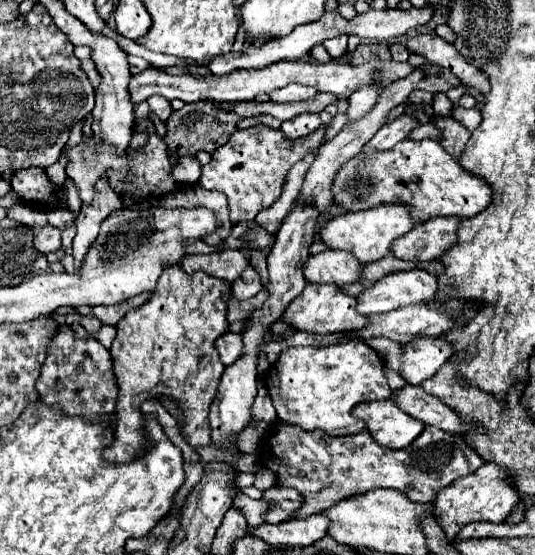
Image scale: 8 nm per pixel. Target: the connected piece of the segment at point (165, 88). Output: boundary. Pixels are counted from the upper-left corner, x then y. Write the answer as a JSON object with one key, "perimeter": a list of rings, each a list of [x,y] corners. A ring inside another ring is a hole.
{"perimeter":[[[371,60],[363,66],[353,66],[353,64],[339,64],[339,62],[275,62],[271,66],[265,66],[263,70],[235,70],[227,76],[193,76],[193,74],[183,74],[183,76],[173,76],[167,74],[163,70],[157,68],[147,68],[139,74],[131,76],[129,82],[129,96],[133,104],[145,102],[149,96],[159,94],[165,100],[183,100],[183,102],[199,102],[199,100],[217,100],[217,102],[241,102],[241,100],[255,100],[257,94],[271,94],[273,90],[279,90],[291,82],[295,84],[303,84],[303,86],[313,86],[319,92],[331,92],[335,94],[339,100],[347,100],[351,96],[353,90],[357,90],[359,86],[369,86],[371,82],[371,74],[373,70],[381,72],[381,82],[383,86],[395,82],[397,78],[407,76],[409,72],[413,72],[413,66],[409,66],[409,62],[383,62],[383,60]]]}

